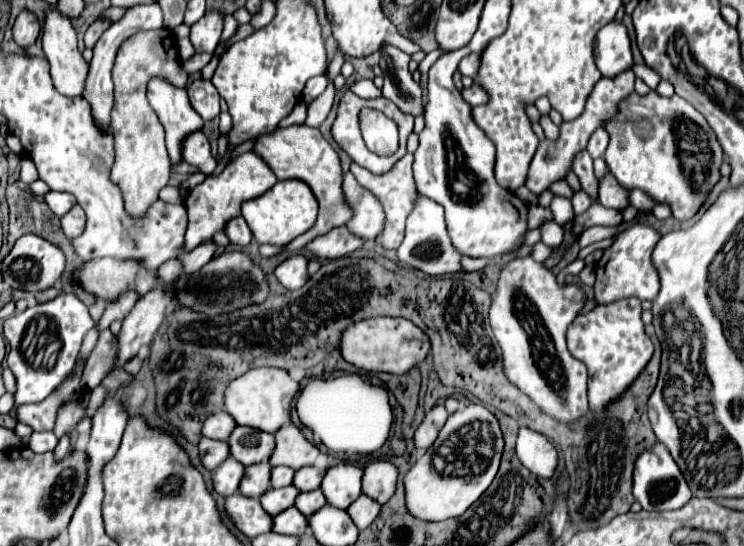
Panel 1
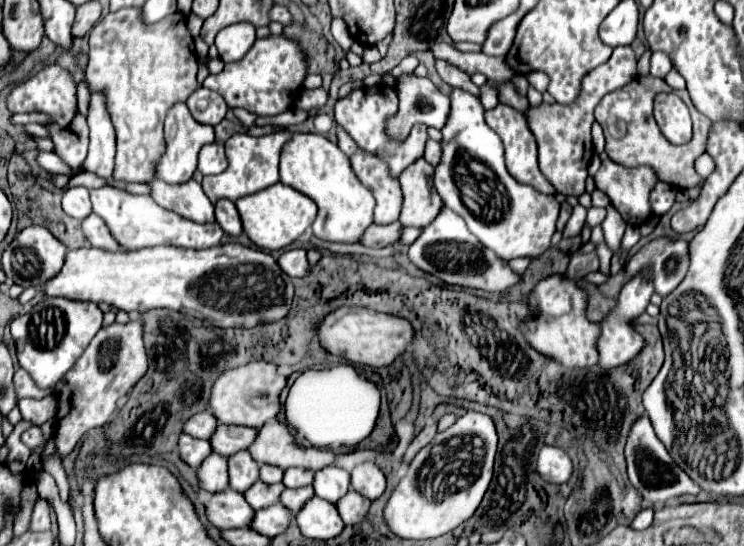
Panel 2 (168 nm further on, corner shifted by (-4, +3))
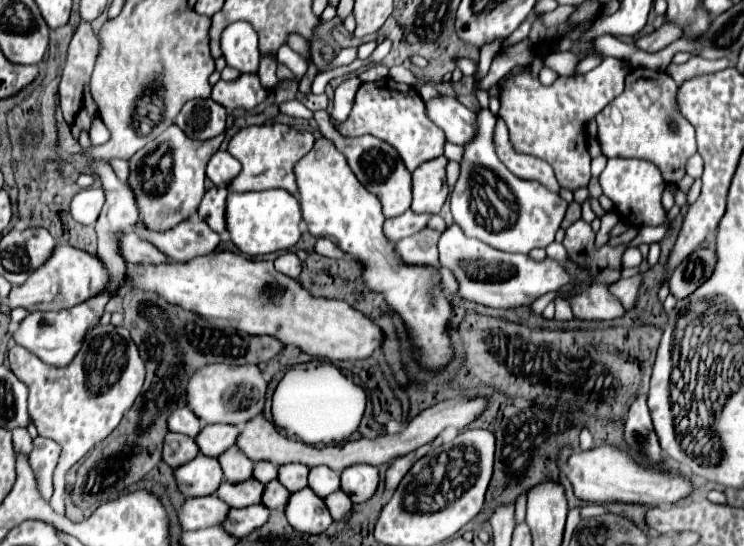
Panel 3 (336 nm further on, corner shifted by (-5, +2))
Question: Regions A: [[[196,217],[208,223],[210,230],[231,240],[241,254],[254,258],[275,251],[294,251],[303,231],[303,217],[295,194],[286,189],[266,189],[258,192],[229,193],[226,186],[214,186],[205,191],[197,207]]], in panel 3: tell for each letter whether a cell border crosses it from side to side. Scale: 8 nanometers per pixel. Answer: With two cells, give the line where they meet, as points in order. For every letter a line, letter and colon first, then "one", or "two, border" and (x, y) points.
A: two, border (229, 193), (225, 205), (227, 234)

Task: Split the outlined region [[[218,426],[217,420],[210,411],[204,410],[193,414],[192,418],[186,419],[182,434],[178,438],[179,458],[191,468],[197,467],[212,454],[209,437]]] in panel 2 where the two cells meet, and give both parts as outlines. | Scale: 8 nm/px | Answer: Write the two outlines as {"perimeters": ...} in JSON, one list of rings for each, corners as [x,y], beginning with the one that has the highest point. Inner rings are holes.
{"perimeters":[[[[204,410],[198,414],[193,414],[192,418],[186,419],[182,433],[189,434],[193,438],[209,441],[209,437],[212,437],[216,426],[218,426],[218,422],[213,414]]],[[[182,433],[178,438],[179,458],[191,468],[197,467],[212,454],[212,447],[209,441],[199,438],[193,438],[189,434]]]]}

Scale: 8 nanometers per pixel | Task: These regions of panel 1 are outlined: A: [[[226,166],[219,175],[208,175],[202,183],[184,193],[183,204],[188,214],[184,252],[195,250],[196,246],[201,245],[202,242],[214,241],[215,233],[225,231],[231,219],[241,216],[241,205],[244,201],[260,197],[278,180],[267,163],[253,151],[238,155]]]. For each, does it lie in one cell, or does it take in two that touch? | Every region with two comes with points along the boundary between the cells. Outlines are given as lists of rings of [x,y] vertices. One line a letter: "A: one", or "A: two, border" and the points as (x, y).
A: one

